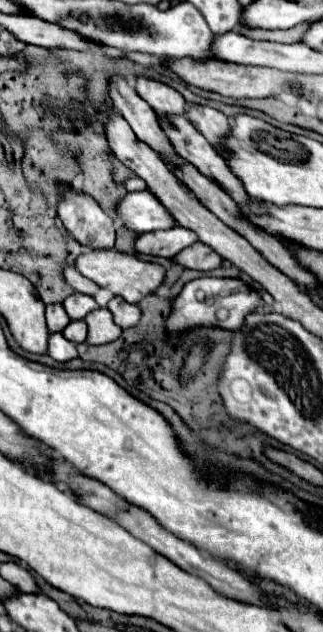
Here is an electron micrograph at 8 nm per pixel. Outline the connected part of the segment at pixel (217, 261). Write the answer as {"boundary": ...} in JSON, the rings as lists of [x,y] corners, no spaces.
{"boundary":[[[193,243],[191,247],[185,247],[179,255],[173,257],[173,261],[185,269],[197,269],[197,271],[211,271],[215,267],[221,267],[221,257],[211,251],[211,247],[203,243]]]}

